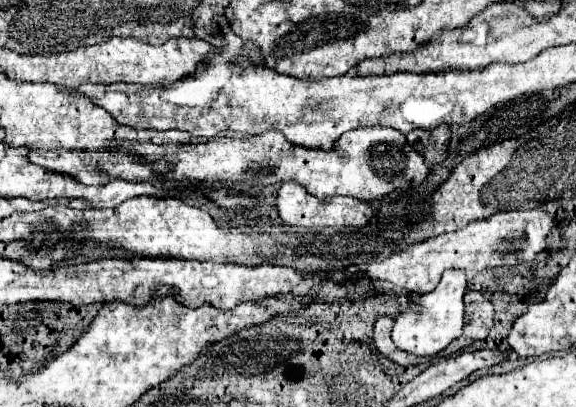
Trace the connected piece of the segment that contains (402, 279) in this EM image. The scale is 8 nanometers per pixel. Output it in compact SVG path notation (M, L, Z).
M543 209L499 211L487 219L477 219L459 231L443 233L443 235L425 239L421 243L415 243L409 249L395 253L383 261L363 263L363 265L357 265L355 269L329 273L327 277L331 277L333 281L343 281L343 279L353 279L361 271L369 279L389 281L405 289L407 293L425 295L433 291L433 287L437 287L443 271L447 269L465 269L469 273L477 273L477 271L493 269L501 265L515 267L523 261L533 261L535 255L545 249L545 237L549 235L551 227L553 227L553 217Z

